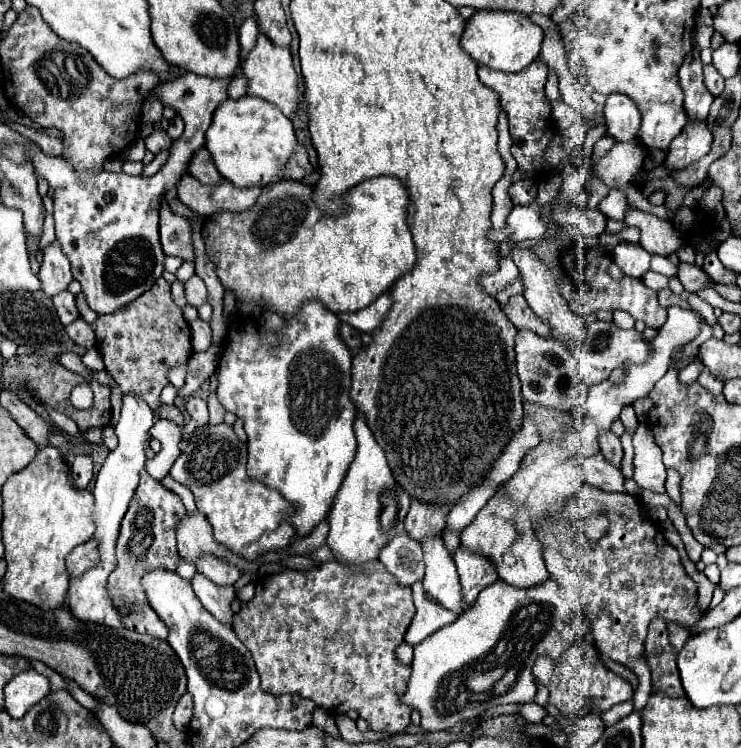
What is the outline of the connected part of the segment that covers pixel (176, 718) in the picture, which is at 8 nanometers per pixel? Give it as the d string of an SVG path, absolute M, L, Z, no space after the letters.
M185 692L179 702L177 702L177 708L175 708L175 714L173 714L173 722L175 722L175 728L181 730L181 732L187 732L187 726L193 718L193 698L189 692Z

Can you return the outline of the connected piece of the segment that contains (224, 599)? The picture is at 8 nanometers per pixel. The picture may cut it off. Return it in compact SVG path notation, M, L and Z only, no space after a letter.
M195 574L193 582L191 582L197 598L201 600L201 604L219 620L225 624L233 624L233 612L229 608L231 600L235 598L235 588L233 586L217 586L213 584L209 578L205 578L203 574Z

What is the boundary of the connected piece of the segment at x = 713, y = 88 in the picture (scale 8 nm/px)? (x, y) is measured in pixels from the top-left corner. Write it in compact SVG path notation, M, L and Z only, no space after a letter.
M707 64L705 68L703 68L703 74L705 74L705 86L707 86L707 90L717 98L721 92L723 92L723 76L713 68L713 64Z

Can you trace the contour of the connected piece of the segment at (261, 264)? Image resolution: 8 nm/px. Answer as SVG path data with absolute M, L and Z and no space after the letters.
M377 176L377 178L371 178L367 182L361 182L357 184L355 188L351 188L347 194L347 204L349 204L349 210L339 216L339 218L329 218L325 212L321 212L313 200L313 188L311 186L305 186L301 182L295 182L295 180L283 180L283 182L275 182L271 186L267 186L267 190L263 188L261 196L257 198L255 206L251 206L249 210L243 210L243 212L215 212L213 216L209 216L201 228L201 234L203 234L203 242L205 242L205 252L209 256L209 260L215 264L215 272L223 284L225 290L233 292L235 298L241 302L239 306L239 312L243 316L259 316L259 312L263 308L271 308L275 314L279 316L295 316L301 306L309 300L317 300L321 302L325 308L329 308L333 314L339 314L339 312L357 312L365 306L369 306L373 300L377 300L383 292L389 290L389 286L399 278L403 276L405 272L409 272L413 266L415 266L415 246L413 246L413 240L411 240L411 232L407 228L407 222L405 222L405 214L407 214L407 204L409 204L409 198L405 194L405 188L399 180L395 180L393 176Z

